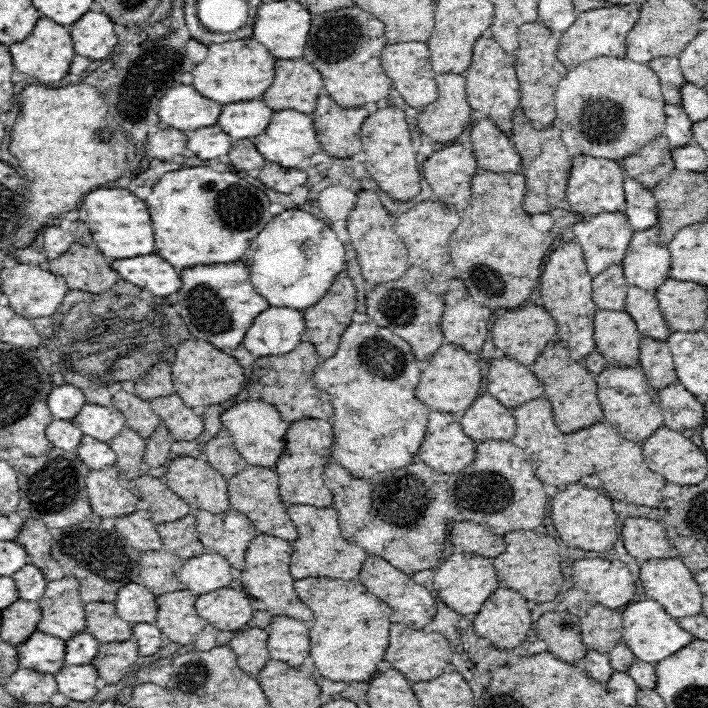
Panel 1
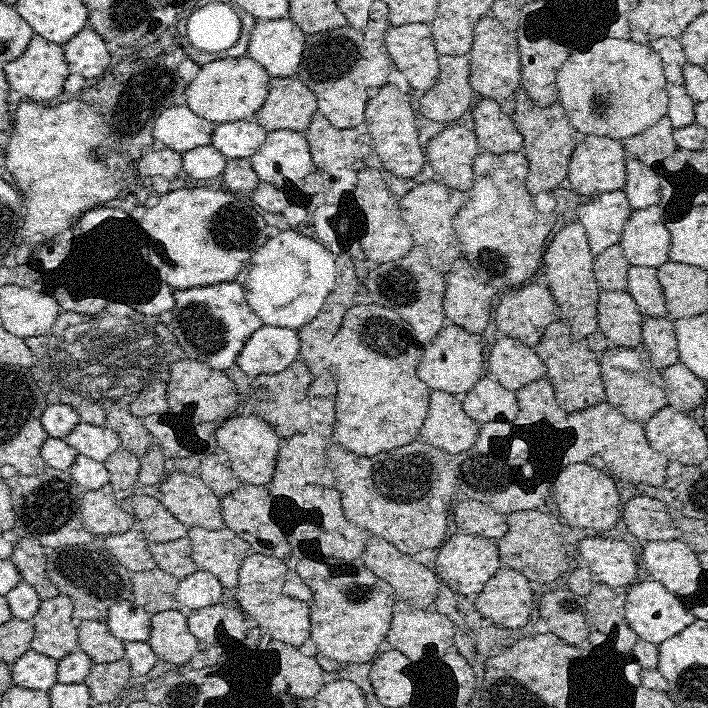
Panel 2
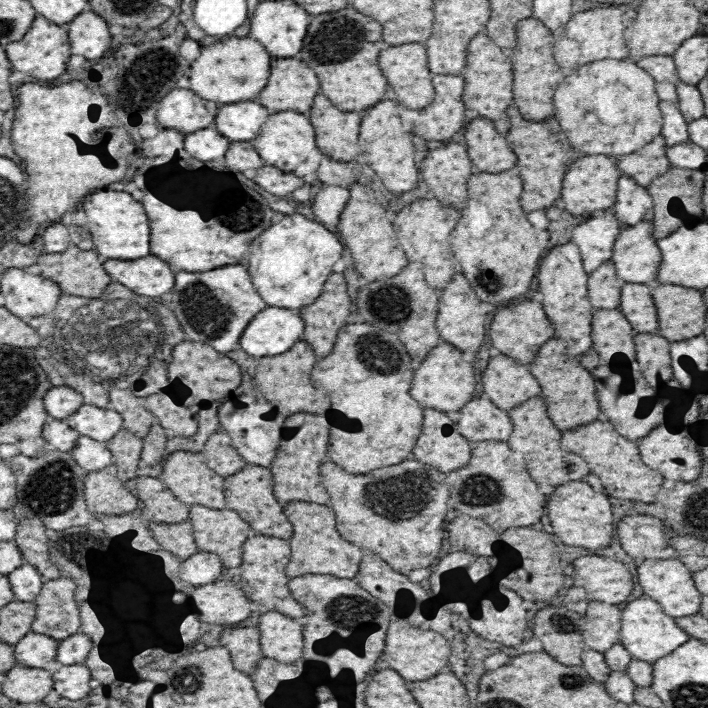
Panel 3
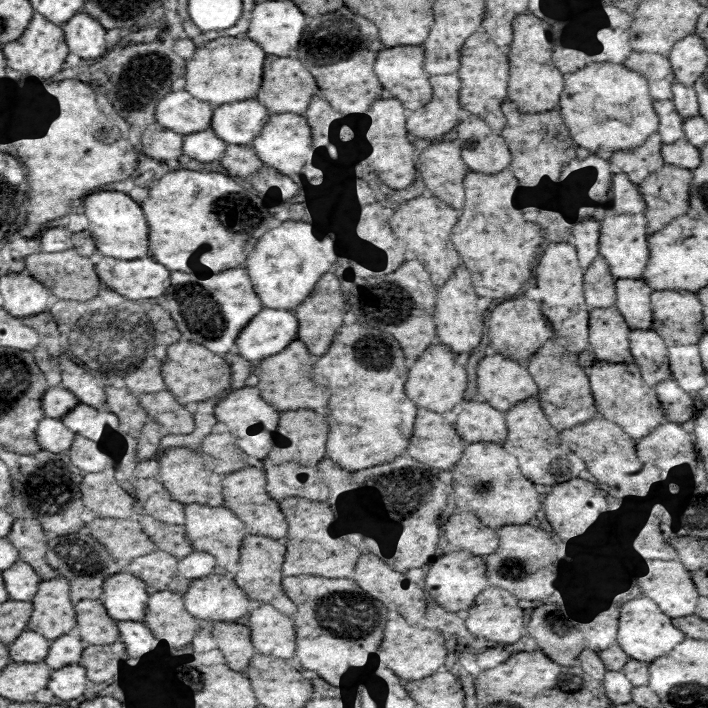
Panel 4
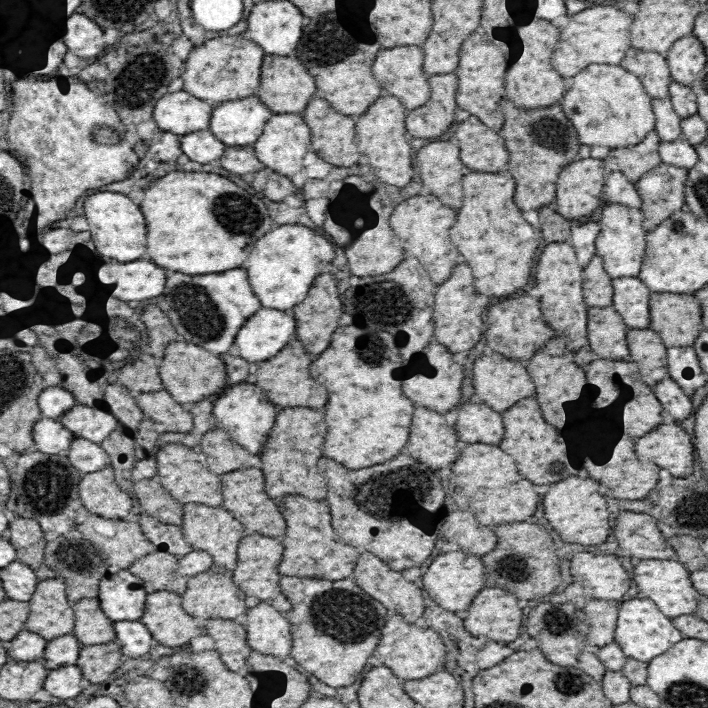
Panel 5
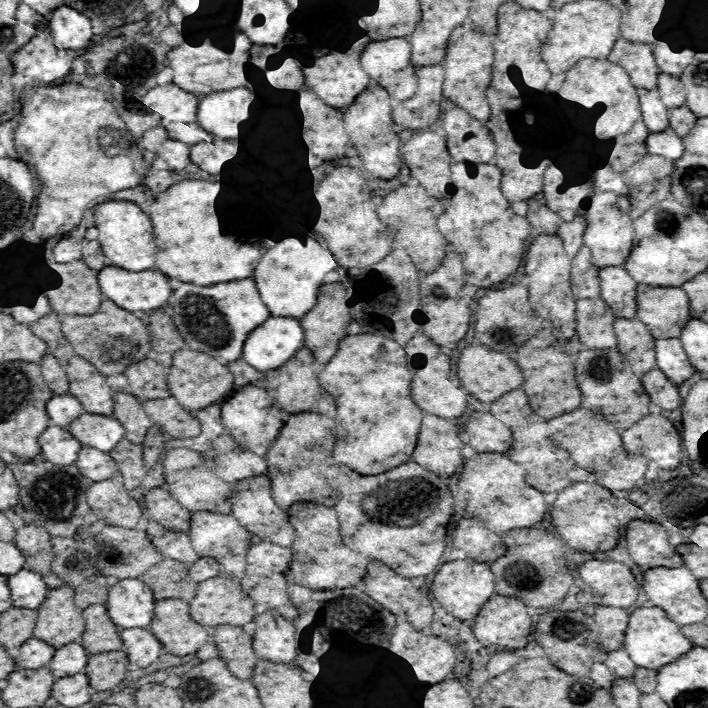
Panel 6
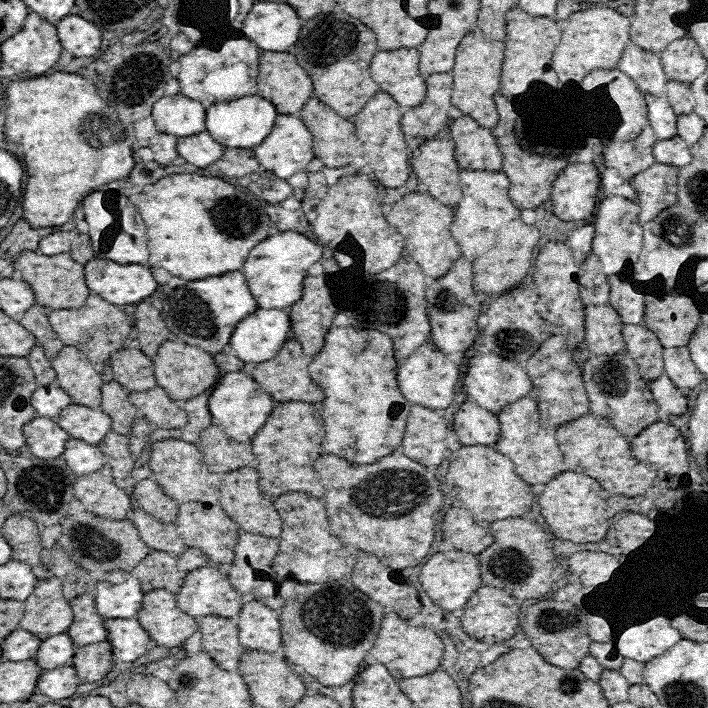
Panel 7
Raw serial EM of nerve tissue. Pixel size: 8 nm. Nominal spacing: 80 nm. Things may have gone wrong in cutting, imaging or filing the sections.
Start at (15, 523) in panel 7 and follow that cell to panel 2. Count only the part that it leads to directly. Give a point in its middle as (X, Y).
(29, 556)

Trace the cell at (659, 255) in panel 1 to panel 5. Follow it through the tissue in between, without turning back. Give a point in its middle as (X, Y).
(621, 243)

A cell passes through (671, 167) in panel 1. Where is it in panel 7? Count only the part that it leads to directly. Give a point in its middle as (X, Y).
(630, 157)

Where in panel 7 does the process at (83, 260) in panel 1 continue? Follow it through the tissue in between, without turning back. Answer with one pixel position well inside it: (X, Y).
(59, 283)

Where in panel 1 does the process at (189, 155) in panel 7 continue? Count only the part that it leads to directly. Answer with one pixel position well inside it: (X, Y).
(209, 143)

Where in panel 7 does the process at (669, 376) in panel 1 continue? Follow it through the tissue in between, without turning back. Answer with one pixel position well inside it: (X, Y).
(642, 346)

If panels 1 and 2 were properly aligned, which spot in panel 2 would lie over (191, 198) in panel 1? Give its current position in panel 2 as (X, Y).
(187, 217)

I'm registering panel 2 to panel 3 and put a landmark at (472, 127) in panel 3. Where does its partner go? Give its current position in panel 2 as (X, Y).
(476, 108)

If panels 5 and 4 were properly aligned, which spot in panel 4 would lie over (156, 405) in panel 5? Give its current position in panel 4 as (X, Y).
(156, 405)

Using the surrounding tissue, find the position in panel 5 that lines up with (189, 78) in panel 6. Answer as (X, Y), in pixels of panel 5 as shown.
(199, 86)

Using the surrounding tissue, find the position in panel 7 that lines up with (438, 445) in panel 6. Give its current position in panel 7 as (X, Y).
(428, 437)

